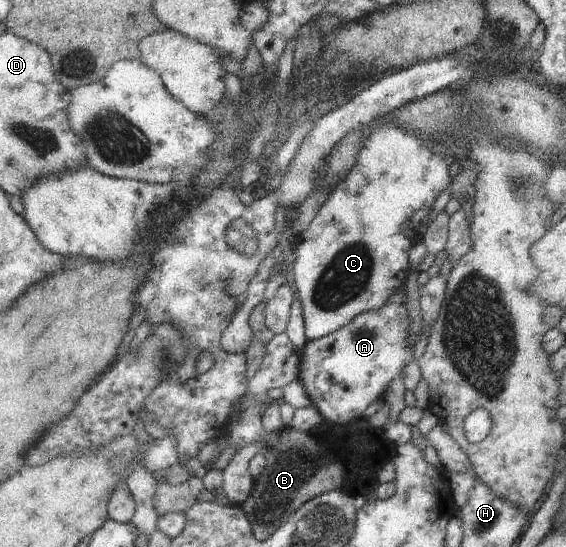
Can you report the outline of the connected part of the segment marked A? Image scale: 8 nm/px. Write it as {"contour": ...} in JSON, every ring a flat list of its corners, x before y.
{"contour":[[403,288,380,310,363,312,331,335,306,341,301,349,300,383,311,399,312,405,321,411,326,420,340,425,351,423,361,413,365,413,365,409,371,403,383,398,389,383,402,375,409,363,416,361,415,347,409,343,411,323,413,321,409,317,409,295]]}

